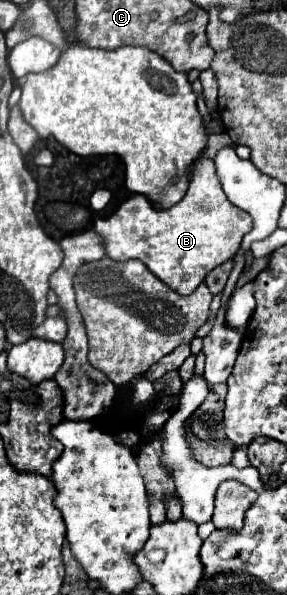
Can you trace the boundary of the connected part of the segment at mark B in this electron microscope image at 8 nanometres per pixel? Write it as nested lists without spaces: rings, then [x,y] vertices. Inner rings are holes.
[[[201,156],[187,172],[189,188],[171,208],[157,208],[143,194],[133,194],[109,218],[97,218],[93,230],[101,236],[105,254],[111,260],[141,260],[161,282],[179,294],[191,294],[215,266],[233,258],[245,232],[253,228],[247,212],[233,206],[217,176],[211,158]]]

